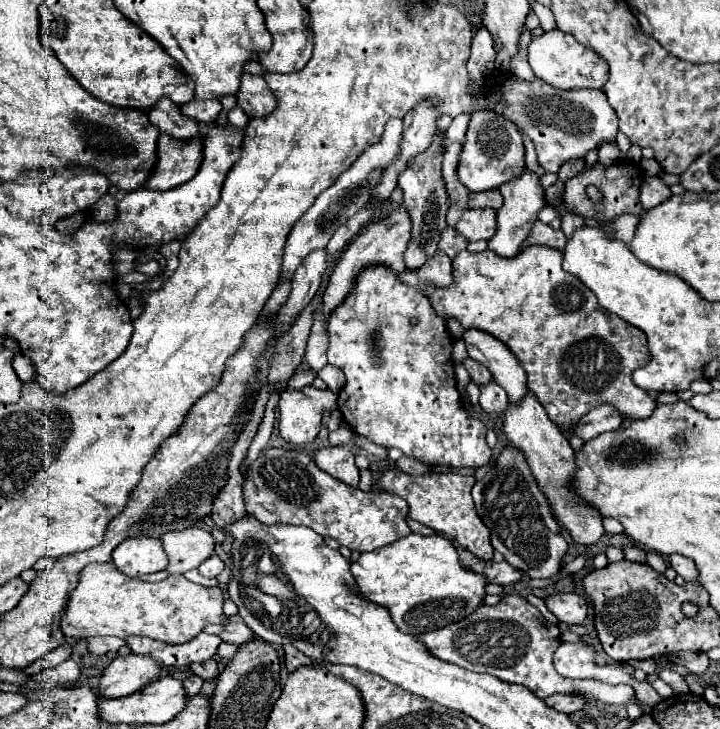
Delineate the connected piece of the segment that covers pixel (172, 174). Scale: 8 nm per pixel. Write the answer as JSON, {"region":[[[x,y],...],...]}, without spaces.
{"region":[[[160,135],[156,165],[144,189],[168,191],[186,181],[190,181],[202,163],[202,141],[200,137],[182,143],[174,141],[170,135]]]}

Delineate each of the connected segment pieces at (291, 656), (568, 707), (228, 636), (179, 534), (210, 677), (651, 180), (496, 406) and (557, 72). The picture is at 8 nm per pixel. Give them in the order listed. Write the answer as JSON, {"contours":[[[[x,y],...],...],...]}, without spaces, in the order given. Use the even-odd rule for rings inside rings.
{"contours":[[[[286,647],[284,651],[286,651],[286,659],[284,659],[284,663],[286,663],[288,673],[296,671],[298,667],[312,665],[312,661],[310,661],[310,659],[306,659],[306,657],[302,657],[302,653],[298,653],[298,649],[294,649],[294,647]]],[[[558,693],[558,695],[552,695],[552,697],[548,697],[546,699],[546,703],[550,705],[550,707],[556,707],[556,709],[560,709],[560,711],[564,711],[564,713],[572,713],[572,711],[578,711],[578,709],[582,709],[584,707],[584,699],[582,699],[582,695],[566,695],[566,693]]],[[[234,615],[234,617],[228,617],[224,621],[224,631],[220,633],[220,639],[226,641],[226,643],[234,643],[234,645],[240,645],[240,643],[246,643],[252,639],[254,633],[250,633],[250,629],[246,629],[244,621]]],[[[204,529],[170,531],[170,533],[164,533],[160,539],[170,559],[166,569],[170,575],[196,569],[214,551],[214,537]]],[[[208,659],[208,661],[204,661],[204,663],[192,663],[190,669],[192,669],[194,675],[202,677],[202,681],[214,681],[214,679],[220,675],[216,659]]],[[[648,177],[640,189],[640,203],[642,203],[644,211],[648,211],[648,209],[660,205],[662,201],[666,201],[670,195],[672,195],[670,189],[658,177]]],[[[492,379],[480,385],[480,407],[488,413],[502,413],[508,405],[506,391]]],[[[560,29],[534,37],[528,47],[528,61],[536,77],[558,89],[576,89],[576,87],[602,89],[604,81],[608,79],[608,63],[598,53],[580,45],[572,35],[566,35]]]]}

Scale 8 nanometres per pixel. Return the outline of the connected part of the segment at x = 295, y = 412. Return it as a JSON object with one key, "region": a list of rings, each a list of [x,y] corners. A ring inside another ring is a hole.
{"region":[[[314,385],[286,389],[278,401],[278,429],[284,441],[304,445],[316,439],[322,425],[322,409],[334,409],[336,395],[320,391]]]}

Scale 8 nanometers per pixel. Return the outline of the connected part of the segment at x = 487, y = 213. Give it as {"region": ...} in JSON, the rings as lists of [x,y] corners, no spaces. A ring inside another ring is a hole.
{"region":[[[466,209],[454,229],[468,241],[488,241],[496,233],[496,211],[494,209]]]}

